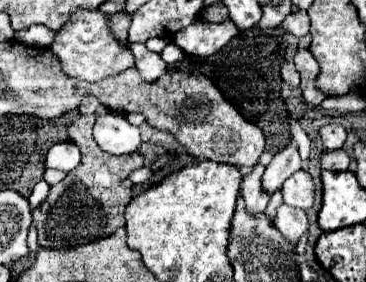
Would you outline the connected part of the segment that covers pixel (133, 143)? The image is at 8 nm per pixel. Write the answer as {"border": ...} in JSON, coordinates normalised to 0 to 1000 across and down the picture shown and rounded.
{"border":[[[268,401],[257,443],[257,493],[279,535],[306,550],[344,550],[377,528],[383,457],[355,443],[339,408]]]}

